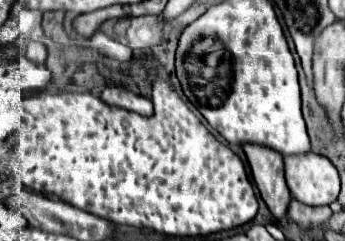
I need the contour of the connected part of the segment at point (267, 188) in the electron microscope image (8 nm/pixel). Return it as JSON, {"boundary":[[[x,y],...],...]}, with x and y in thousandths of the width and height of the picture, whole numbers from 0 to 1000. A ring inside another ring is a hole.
{"boundary":[[[725,593],[707,602],[707,635],[719,651],[754,817],[800,909],[823,909],[846,817],[823,734],[817,643],[800,643],[800,627],[777,627],[777,610],[730,610]]]}

